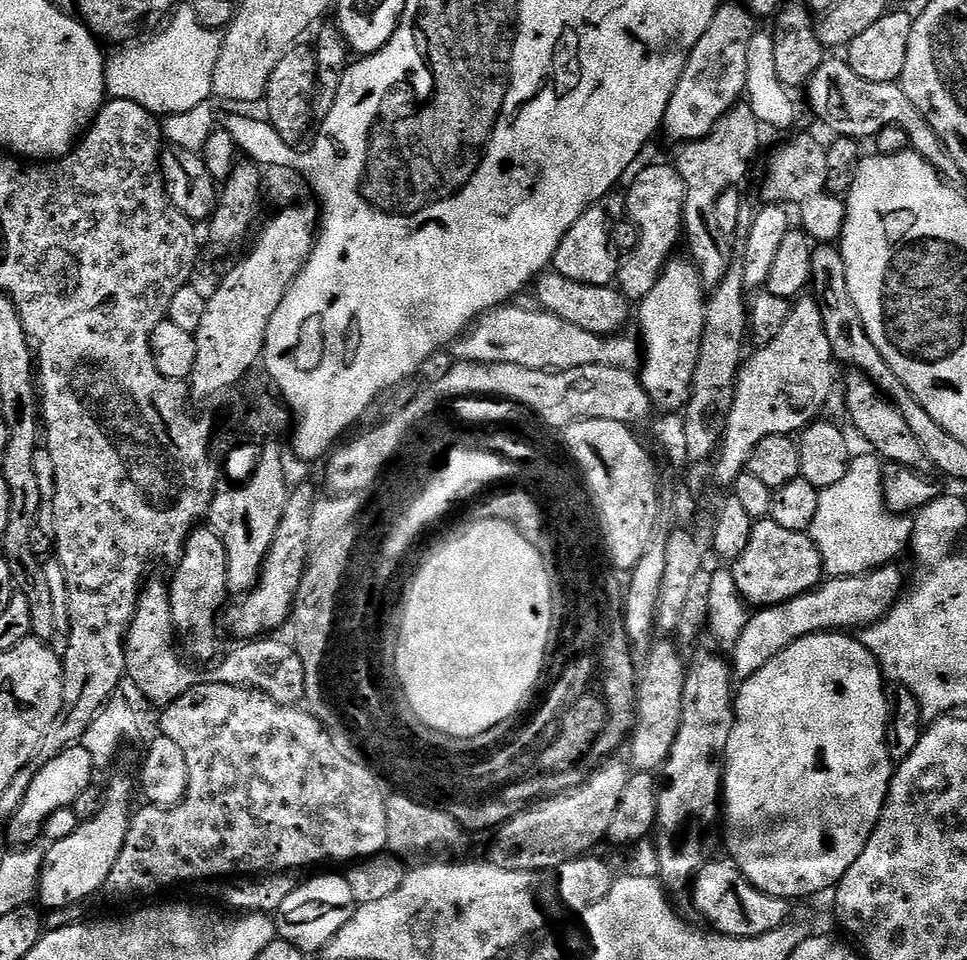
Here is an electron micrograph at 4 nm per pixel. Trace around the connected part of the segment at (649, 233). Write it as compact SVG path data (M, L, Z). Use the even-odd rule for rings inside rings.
M671 163L652 164L644 168L636 177L631 177L632 185L626 191L626 216L636 223L640 231L640 241L636 249L620 265L618 287L629 301L639 302L654 290L654 282L658 282L660 271L673 259L676 243L681 243L684 236L684 199L686 186Z

